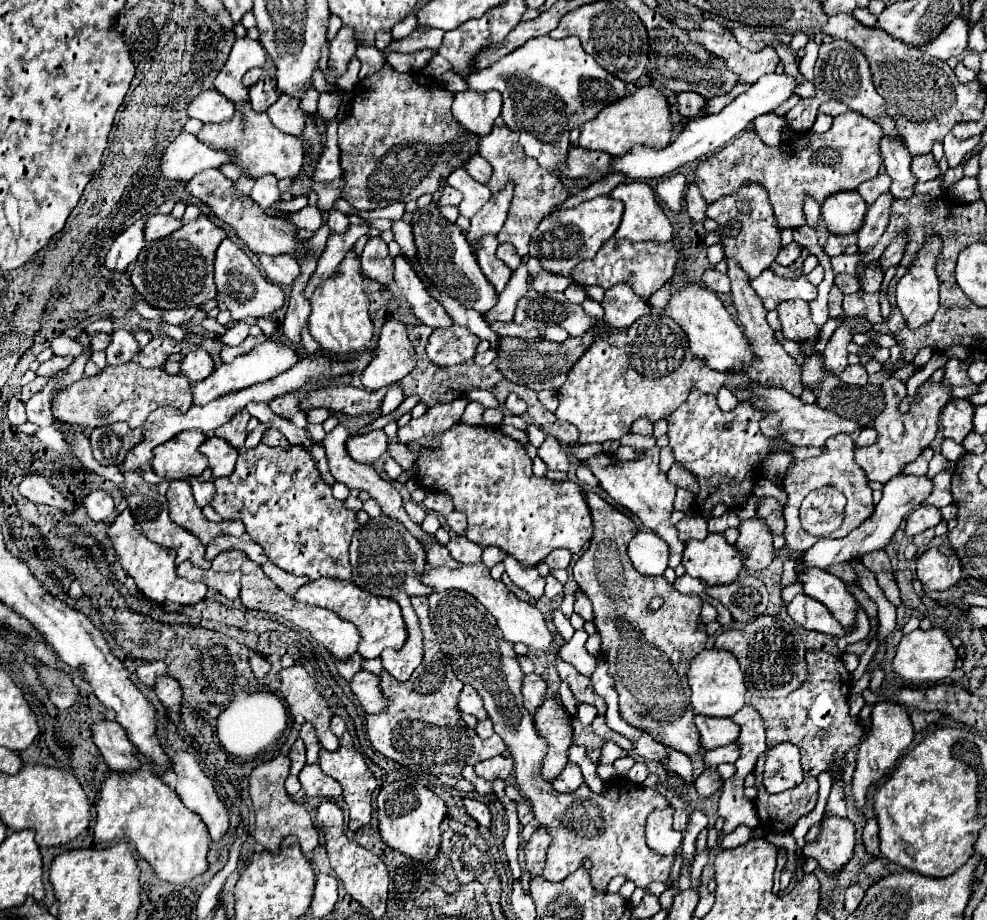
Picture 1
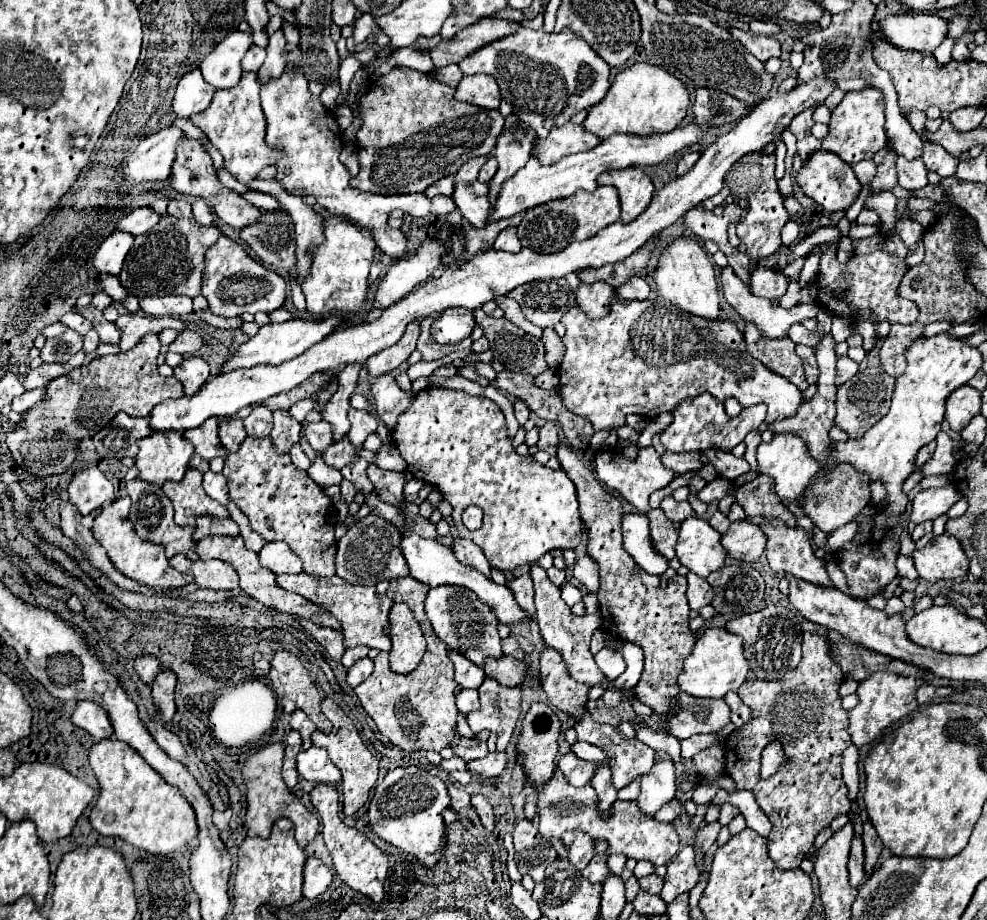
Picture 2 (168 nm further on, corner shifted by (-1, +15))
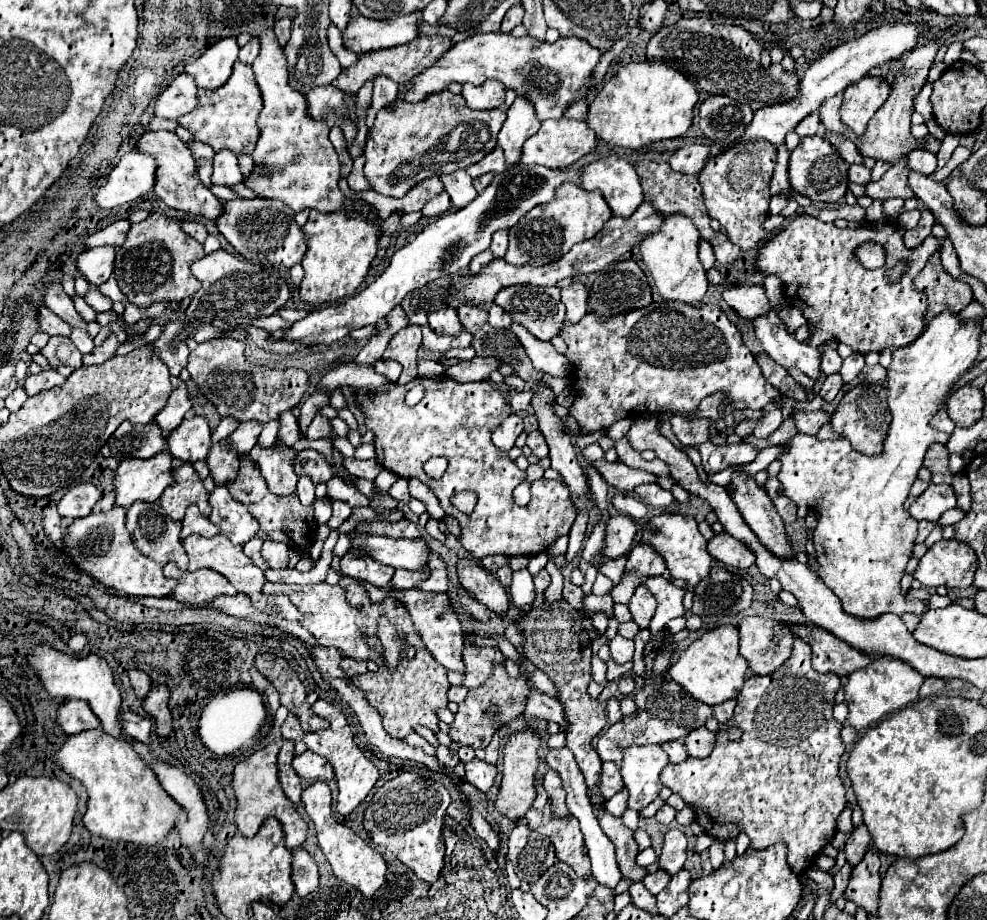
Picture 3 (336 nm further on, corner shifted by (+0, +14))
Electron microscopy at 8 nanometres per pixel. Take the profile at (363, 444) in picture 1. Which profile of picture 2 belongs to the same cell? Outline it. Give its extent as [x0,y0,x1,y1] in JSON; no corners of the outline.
[320,437,358,469]

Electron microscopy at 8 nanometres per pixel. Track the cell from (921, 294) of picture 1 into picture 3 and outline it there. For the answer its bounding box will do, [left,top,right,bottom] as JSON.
[757,214,943,354]

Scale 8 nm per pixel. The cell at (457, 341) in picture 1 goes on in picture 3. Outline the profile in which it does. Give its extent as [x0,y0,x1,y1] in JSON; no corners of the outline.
[429,308,463,336]

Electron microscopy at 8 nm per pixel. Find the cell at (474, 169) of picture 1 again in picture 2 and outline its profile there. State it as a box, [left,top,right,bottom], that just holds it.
[478,157,498,183]

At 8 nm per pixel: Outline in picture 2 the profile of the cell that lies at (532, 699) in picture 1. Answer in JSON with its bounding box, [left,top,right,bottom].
[484,655,526,687]

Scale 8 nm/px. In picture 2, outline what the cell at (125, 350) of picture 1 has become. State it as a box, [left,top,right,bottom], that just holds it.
[80,305,120,343]

